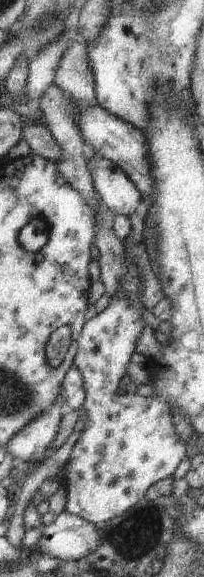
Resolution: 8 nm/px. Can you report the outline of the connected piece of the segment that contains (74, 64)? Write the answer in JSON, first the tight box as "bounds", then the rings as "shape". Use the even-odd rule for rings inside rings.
{"bounds":[53,40,98,105],"shape":[[[84,40],[73,42],[65,50],[53,82],[75,101],[98,105],[95,75]]]}

